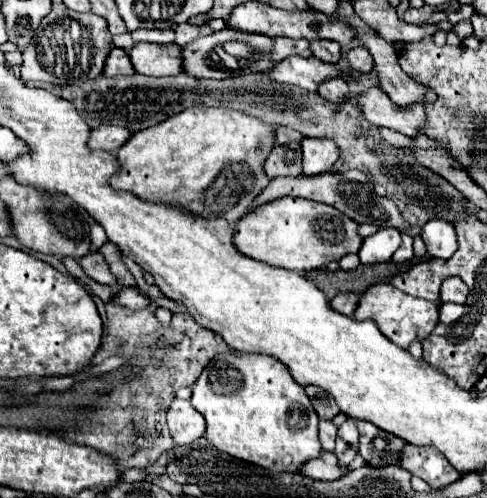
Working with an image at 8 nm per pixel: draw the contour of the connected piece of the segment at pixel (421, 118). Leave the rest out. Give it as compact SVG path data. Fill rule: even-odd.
M368 89L360 97L360 107L364 117L378 125L378 127L388 127L392 131L398 131L406 137L416 137L420 135L424 123L426 123L426 113L424 107L418 105L408 105L408 107L396 107L392 99L382 89Z

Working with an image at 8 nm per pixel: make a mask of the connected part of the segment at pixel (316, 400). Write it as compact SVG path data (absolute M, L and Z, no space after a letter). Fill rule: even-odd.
M308 385L304 389L306 389L306 393L308 393L308 397L310 397L310 401L312 401L312 405L314 405L320 419L332 419L340 413L340 409L338 409L336 401L332 399L332 395L328 395L324 389L314 387L314 385Z

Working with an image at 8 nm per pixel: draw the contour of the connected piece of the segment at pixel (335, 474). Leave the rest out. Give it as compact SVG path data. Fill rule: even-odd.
M322 453L318 459L308 461L302 467L302 475L320 481L336 481L348 473L348 467L340 467L336 453Z

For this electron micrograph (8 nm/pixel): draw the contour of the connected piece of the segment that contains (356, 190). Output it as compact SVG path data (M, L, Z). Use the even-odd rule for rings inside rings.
M350 169L344 173L320 173L320 175L300 175L300 177L276 177L270 181L270 185L254 199L254 207L280 199L280 197L304 197L304 199L312 199L318 203L326 203L336 207L338 211L342 211L346 217L354 219L356 223L372 223L378 227L394 227L398 231L406 231L412 225L408 221L404 221L402 213L398 211L396 203L392 203L392 199L388 197L378 197L374 193L374 185L368 179L368 175L364 175L358 169Z

